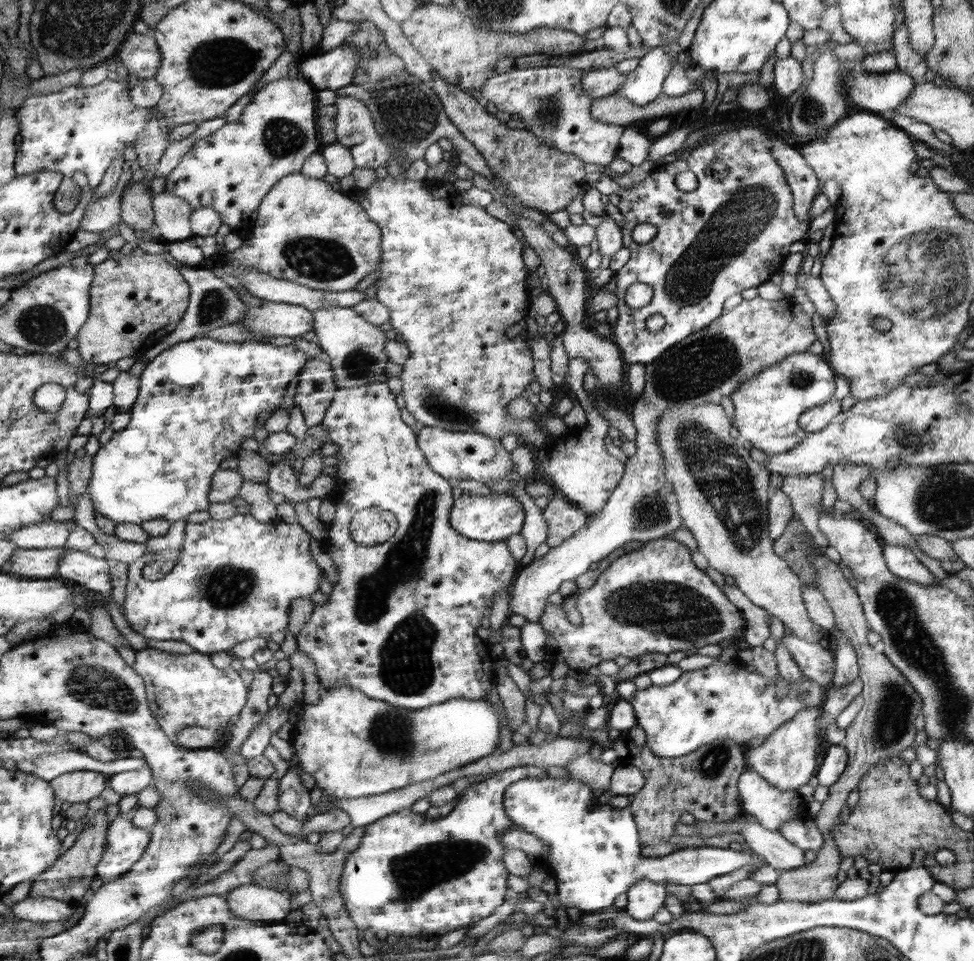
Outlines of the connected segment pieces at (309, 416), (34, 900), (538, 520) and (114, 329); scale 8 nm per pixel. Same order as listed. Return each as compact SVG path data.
M314 358L307 361L296 379L294 400L300 407L306 426L320 425L337 394L336 375L331 363Z
M28 896L12 907L11 915L16 919L38 923L64 920L72 916L73 912L75 908L71 903L43 896Z
M522 502L521 505L526 510L525 524L520 532L526 541L526 554L520 561L526 566L534 560L536 548L546 540L547 522L543 517L543 510L534 502Z
M139 247L130 254L117 254L94 266L96 276L91 288L89 319L77 334L77 350L85 362L108 364L126 356L143 353L173 332L189 305L190 289L180 269L166 262L162 255L148 254Z

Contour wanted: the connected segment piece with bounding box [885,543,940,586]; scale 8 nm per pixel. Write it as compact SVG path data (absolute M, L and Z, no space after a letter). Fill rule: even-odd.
M886 543L885 557L889 569L898 578L926 586L940 585L938 579L928 571L908 546Z

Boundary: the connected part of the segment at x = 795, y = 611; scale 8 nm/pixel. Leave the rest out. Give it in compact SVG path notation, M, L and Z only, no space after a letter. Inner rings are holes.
M679 404L675 408L665 410L659 422L658 436L658 448L662 450L665 460L663 463L666 466L666 478L673 484L680 502L683 526L692 532L698 544L697 550L704 554L709 566L724 576L734 578L734 584L754 604L782 621L794 635L808 643L820 642L823 635L816 631L817 627L809 617L801 577L776 550L772 550L772 537L766 516L770 470L750 455L751 446L739 436L738 427L734 426L734 421L730 421L730 414L727 414L720 404Z

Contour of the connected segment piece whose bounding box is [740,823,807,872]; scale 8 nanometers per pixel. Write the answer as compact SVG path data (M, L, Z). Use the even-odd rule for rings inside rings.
M750 823L740 833L743 834L744 845L759 854L766 865L773 866L778 872L807 864L805 850L784 838L778 831L768 830L760 823Z

